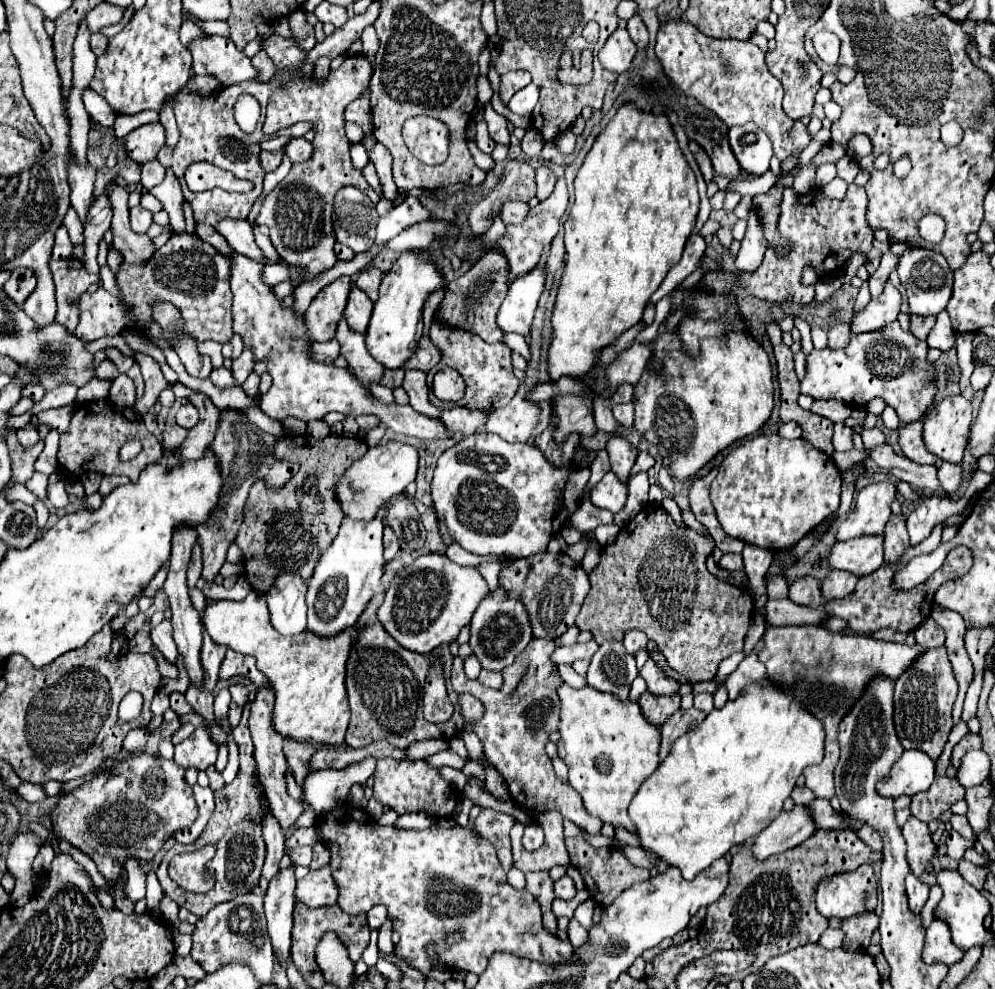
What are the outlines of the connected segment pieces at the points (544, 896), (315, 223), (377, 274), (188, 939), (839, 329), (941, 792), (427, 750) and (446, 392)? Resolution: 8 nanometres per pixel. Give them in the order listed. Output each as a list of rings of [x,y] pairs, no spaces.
[[[530,872],[526,874],[526,890],[534,896],[538,896],[538,902],[542,906],[542,914],[544,914],[544,924],[546,930],[556,932],[556,916],[552,912],[552,900],[554,896],[554,882],[550,880],[548,872]]]
[[[348,56],[340,68],[330,70],[328,78],[324,80],[324,84],[318,84],[316,78],[294,78],[290,80],[286,86],[282,88],[274,88],[270,94],[270,102],[266,108],[266,120],[262,130],[267,135],[273,135],[282,128],[289,127],[300,120],[306,120],[312,124],[312,130],[316,132],[314,138],[314,156],[308,162],[302,164],[294,164],[292,170],[288,172],[288,176],[262,200],[262,208],[260,214],[256,216],[256,224],[266,224],[270,228],[270,240],[276,248],[276,252],[280,254],[280,258],[296,268],[304,270],[304,276],[308,280],[312,280],[314,276],[318,276],[320,272],[328,270],[334,266],[334,262],[338,260],[334,254],[334,230],[332,230],[332,204],[334,204],[334,192],[338,192],[338,188],[344,188],[346,184],[354,184],[358,190],[366,192],[374,202],[378,202],[378,194],[370,188],[370,184],[366,182],[366,178],[362,176],[360,170],[356,170],[352,166],[350,160],[350,142],[345,134],[344,128],[344,110],[346,106],[360,98],[364,94],[364,90],[370,84],[373,69],[372,64],[368,62],[366,56]]]
[[[374,266],[364,268],[358,274],[358,278],[356,278],[356,286],[360,290],[364,290],[372,302],[376,302],[376,298],[378,298],[378,286],[380,286],[380,282],[382,282],[382,270],[374,268]]]
[[[176,934],[173,938],[176,954],[182,957],[188,956],[192,947],[192,937],[186,934]]]
[[[838,322],[828,330],[828,346],[830,348],[842,348],[846,340],[850,338],[850,324],[848,322]]]
[[[936,776],[936,780],[926,792],[912,796],[910,812],[922,822],[940,820],[942,814],[948,812],[950,806],[962,798],[964,798],[964,788],[956,782],[956,778]]]
[[[444,738],[428,740],[428,742],[416,742],[410,748],[406,748],[406,756],[412,758],[412,760],[414,758],[428,758],[428,756],[432,756],[436,752],[442,752],[442,750],[448,750],[448,748],[450,748],[450,744]]]
[[[454,370],[438,372],[434,376],[432,390],[434,390],[436,398],[440,398],[444,402],[458,402],[464,396],[464,380]]]

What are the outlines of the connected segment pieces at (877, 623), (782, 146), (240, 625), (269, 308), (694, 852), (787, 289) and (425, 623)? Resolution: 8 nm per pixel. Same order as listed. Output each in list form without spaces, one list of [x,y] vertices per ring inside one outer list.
[[[938,524],[932,534],[922,540],[918,546],[912,546],[906,550],[904,556],[900,556],[894,564],[884,564],[882,568],[878,568],[878,572],[872,572],[870,576],[864,576],[862,580],[858,580],[854,592],[842,600],[834,600],[834,604],[824,604],[826,610],[838,618],[848,620],[850,628],[854,632],[862,632],[862,634],[870,634],[882,628],[890,628],[890,630],[898,630],[898,632],[912,632],[916,630],[932,612],[932,600],[934,600],[934,592],[938,590],[940,584],[948,582],[948,580],[956,580],[962,578],[970,568],[972,568],[972,556],[968,548],[954,548],[946,560],[944,566],[934,572],[924,584],[920,584],[918,588],[912,588],[908,592],[894,592],[892,590],[892,576],[896,570],[900,570],[902,566],[906,566],[906,562],[918,554],[928,554],[934,552],[940,546],[940,534],[942,534],[942,524]]]
[[[666,20],[660,24],[654,52],[666,76],[674,80],[686,96],[694,96],[728,126],[746,124],[748,120],[758,124],[758,128],[768,134],[778,160],[802,152],[810,142],[806,126],[798,120],[790,120],[782,112],[782,84],[774,80],[766,68],[764,52],[752,42],[710,40],[688,22]]]
[[[250,592],[240,602],[212,600],[206,604],[200,620],[202,620],[202,626],[206,628],[208,636],[218,646],[226,646],[226,648],[232,648],[234,652],[256,658],[258,670],[270,680],[270,684],[274,684],[276,700],[274,700],[274,710],[272,710],[272,728],[282,738],[292,738],[296,742],[310,744],[316,750],[320,750],[324,746],[338,748],[340,744],[344,744],[344,734],[346,734],[348,720],[350,720],[350,706],[346,704],[344,678],[346,678],[346,656],[350,654],[350,644],[352,644],[352,638],[350,638],[352,628],[342,632],[342,636],[334,636],[330,640],[312,636],[306,630],[298,636],[282,636],[280,632],[270,628],[270,612],[268,612],[264,594],[258,594],[258,592]]]
[[[230,252],[230,290],[234,294],[232,304],[232,330],[244,342],[244,348],[250,348],[254,354],[254,362],[266,362],[266,370],[272,376],[270,390],[260,398],[260,410],[284,422],[286,418],[298,418],[304,422],[322,420],[328,412],[342,412],[348,416],[362,416],[372,414],[376,416],[386,428],[394,430],[396,434],[432,440],[432,438],[446,438],[446,430],[440,420],[428,418],[412,410],[410,406],[398,404],[384,404],[378,398],[370,396],[368,390],[356,380],[350,370],[340,370],[336,366],[320,364],[310,358],[312,340],[306,332],[304,316],[296,314],[292,308],[284,308],[280,300],[274,296],[272,286],[262,280],[264,264],[262,260],[252,260],[244,254]]]
[[[768,678],[762,684],[752,684],[744,696],[720,710],[714,708],[698,728],[690,728],[690,732],[680,736],[654,774],[642,782],[628,808],[640,848],[650,854],[654,852],[668,866],[676,866],[684,880],[692,880],[732,846],[744,844],[762,832],[782,812],[782,804],[802,770],[810,764],[820,764],[822,756],[822,724],[814,716],[808,716],[798,702],[790,700],[786,692],[778,692]]]
[[[856,184],[848,186],[848,192],[842,200],[832,200],[824,196],[822,190],[818,188],[812,188],[806,194],[796,194],[796,190],[790,186],[784,190],[778,232],[782,232],[782,236],[792,240],[792,252],[780,258],[768,248],[762,260],[762,266],[750,276],[742,276],[742,274],[734,276],[728,272],[718,272],[718,274],[706,274],[702,284],[720,292],[724,288],[732,288],[734,282],[738,282],[740,286],[748,288],[752,296],[760,300],[774,302],[774,304],[794,302],[794,304],[806,306],[814,300],[814,286],[802,284],[802,270],[806,266],[812,266],[818,278],[826,278],[832,272],[840,270],[854,254],[868,254],[872,250],[874,230],[866,224],[866,218],[864,218],[866,208],[868,208],[866,192],[862,186],[856,186]]]
[[[428,552],[394,576],[378,608],[378,620],[400,646],[416,654],[432,654],[438,646],[452,644],[458,638],[486,594],[488,584],[476,568],[464,568],[454,564],[446,554]]]

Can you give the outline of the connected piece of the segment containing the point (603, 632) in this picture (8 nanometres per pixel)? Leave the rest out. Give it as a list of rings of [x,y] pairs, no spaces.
[[[660,506],[644,508],[634,520],[622,526],[618,540],[604,546],[598,566],[588,574],[592,590],[588,592],[574,626],[592,632],[598,644],[622,640],[624,632],[638,628],[646,632],[648,640],[656,642],[668,664],[692,682],[712,680],[724,658],[742,650],[748,622],[754,610],[754,600],[748,590],[732,586],[714,578],[706,570],[706,558],[714,548],[714,540],[692,528],[678,526],[670,514]]]

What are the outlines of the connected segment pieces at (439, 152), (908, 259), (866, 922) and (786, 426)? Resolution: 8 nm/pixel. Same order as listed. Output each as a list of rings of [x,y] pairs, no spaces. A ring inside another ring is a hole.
[[[414,116],[404,124],[408,150],[424,164],[442,164],[448,156],[448,128],[434,118]]]
[[[910,248],[900,256],[898,276],[910,302],[910,314],[916,316],[938,316],[952,296],[952,270],[946,258],[928,248]]]
[[[868,912],[866,916],[854,916],[854,918],[842,920],[842,930],[844,930],[842,948],[850,952],[866,950],[870,936],[876,928],[878,928],[876,912]]]
[[[782,422],[780,428],[778,428],[778,434],[780,434],[782,438],[800,438],[800,436],[802,436],[802,430],[800,430],[800,426],[794,424],[794,422]]]

